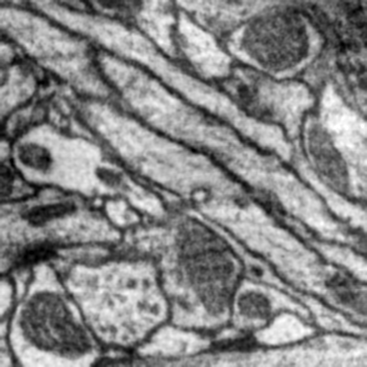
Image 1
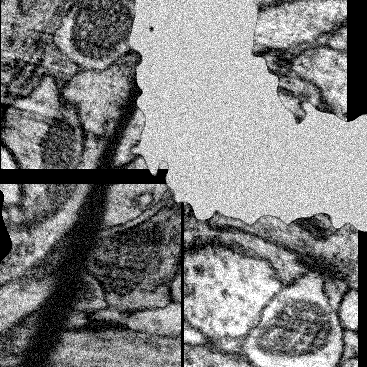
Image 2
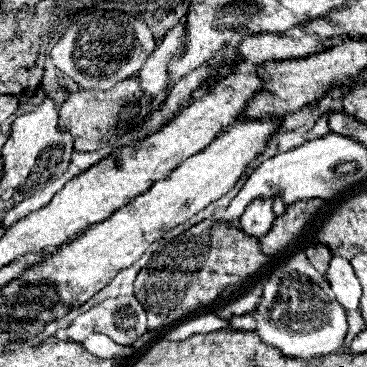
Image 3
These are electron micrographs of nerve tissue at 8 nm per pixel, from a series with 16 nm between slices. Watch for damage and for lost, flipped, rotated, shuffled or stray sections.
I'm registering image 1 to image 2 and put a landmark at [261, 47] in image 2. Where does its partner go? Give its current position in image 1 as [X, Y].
[59, 71]

